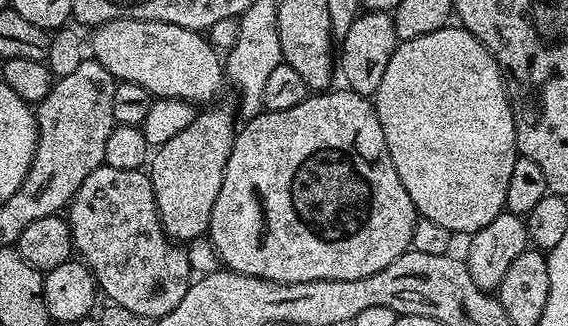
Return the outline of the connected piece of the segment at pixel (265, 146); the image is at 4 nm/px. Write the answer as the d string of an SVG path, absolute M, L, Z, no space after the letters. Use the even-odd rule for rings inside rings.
M349 87L341 88L307 96L304 103L296 107L288 107L288 111L271 113L264 111L259 117L253 117L237 130L234 146L228 155L228 163L224 171L224 183L220 183L220 195L216 195L216 203L212 207L208 230L208 240L213 245L219 262L233 273L243 273L249 277L280 283L364 279L368 275L376 275L376 271L384 271L388 263L400 259L400 255L404 255L410 249L412 231L420 219L420 214L414 208L408 191L404 191L404 183L400 183L400 175L396 175L396 167L392 163L388 143L384 143L384 131L380 127L380 119L373 104L363 94L356 93Z

